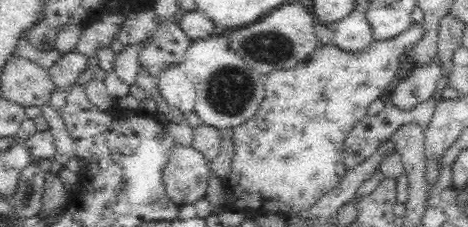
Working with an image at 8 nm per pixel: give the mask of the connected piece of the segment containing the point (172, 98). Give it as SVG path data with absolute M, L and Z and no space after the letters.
M180 65L166 67L160 75L156 76L158 76L160 94L169 105L176 107L182 113L193 112L197 91Z

